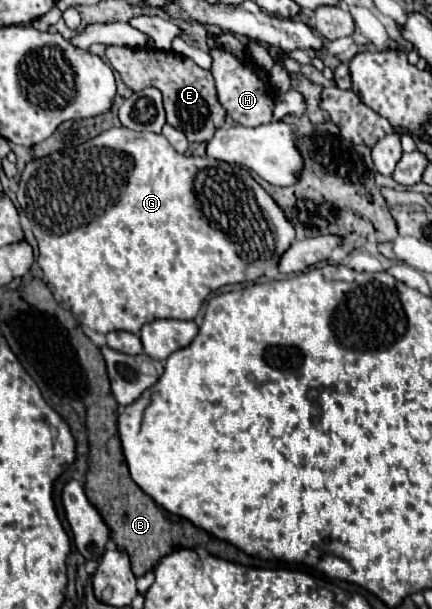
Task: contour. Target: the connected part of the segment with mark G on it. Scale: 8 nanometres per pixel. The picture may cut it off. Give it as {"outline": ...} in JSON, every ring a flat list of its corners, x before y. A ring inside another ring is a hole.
{"outline":[[113,127,109,131,99,133,95,139,85,141,79,147,55,151,51,155,29,161,21,173,17,201,19,201,21,209,27,213,27,219,31,221,31,231,39,245,37,263,43,269,43,275,47,277,49,285,55,289,55,295,73,313,77,323,81,323,97,333,109,333,109,331,139,333,141,325,151,323,155,319,195,319,205,297,211,291,215,291,223,285,231,285,231,283,255,281,257,277,261,277,265,273,265,269,275,267,279,257,285,253,285,249,295,241,295,229,283,217,277,203,249,175,249,171,245,171,239,165,229,165,229,163,209,159,209,157,181,155,169,145,169,141,163,135,137,133,127,127],[255,239,271,239,271,247,259,247,259,243,255,243]]}

